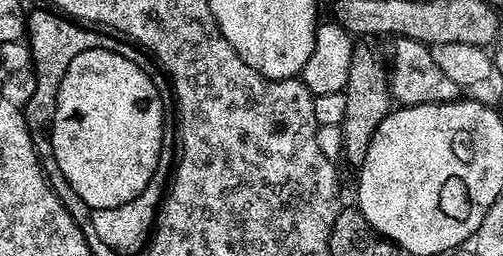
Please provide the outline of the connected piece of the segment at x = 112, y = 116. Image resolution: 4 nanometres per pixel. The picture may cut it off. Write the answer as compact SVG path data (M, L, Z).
M93 48L68 62L50 131L60 174L68 178L68 186L91 210L132 202L148 186L160 158L162 124L166 121L164 99L144 68L117 52L114 48Z

